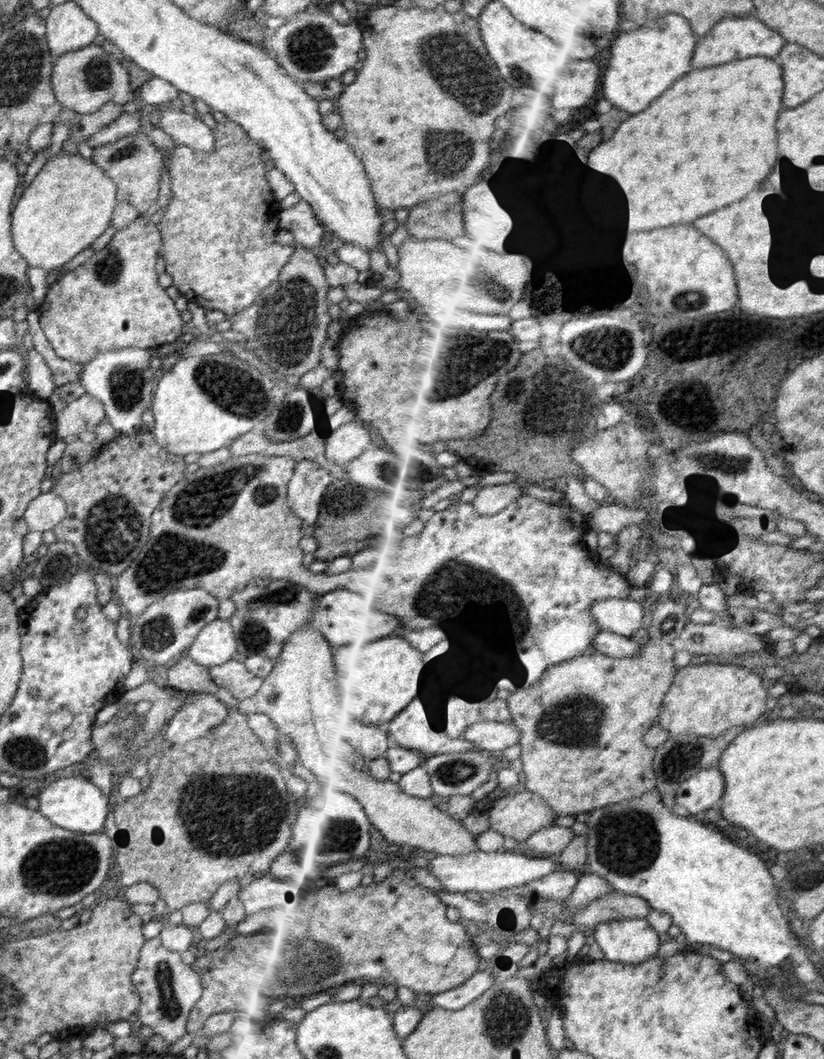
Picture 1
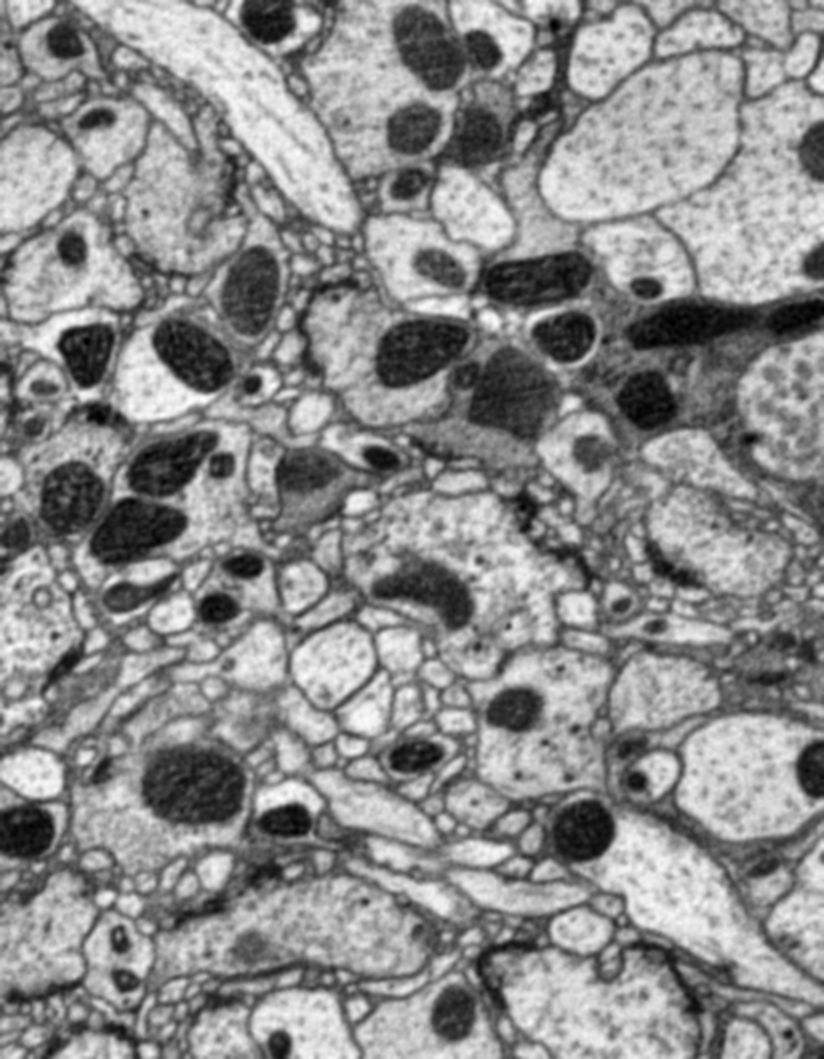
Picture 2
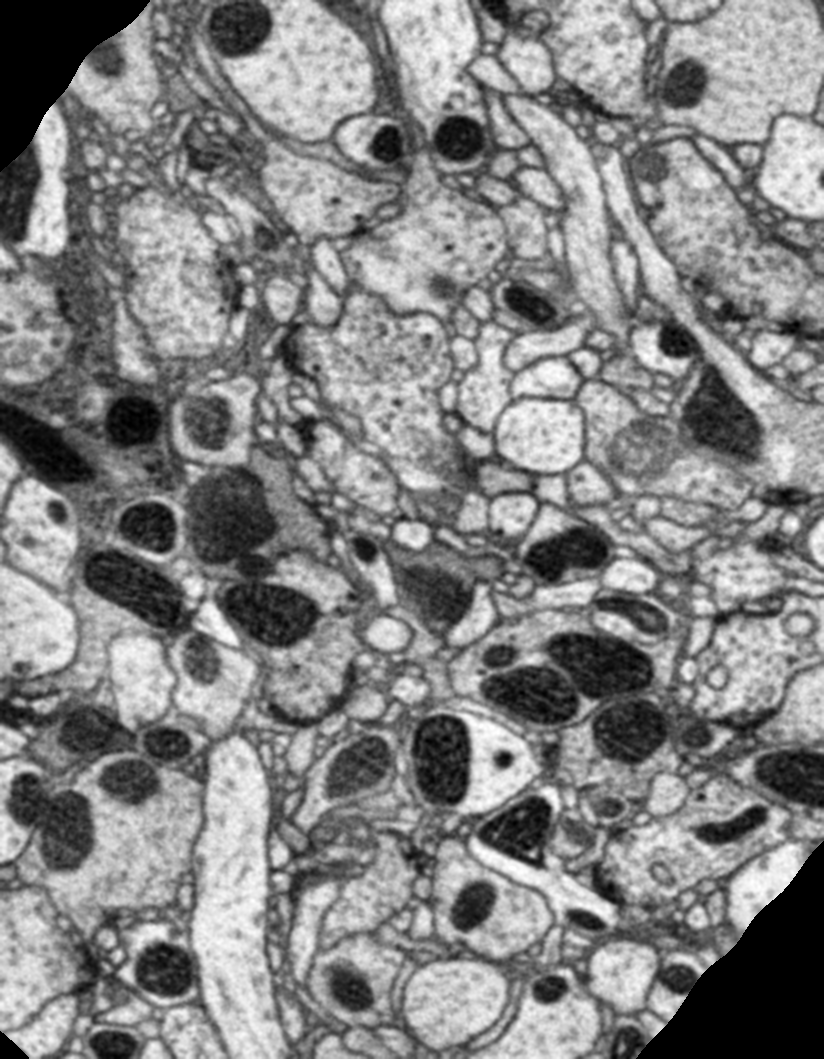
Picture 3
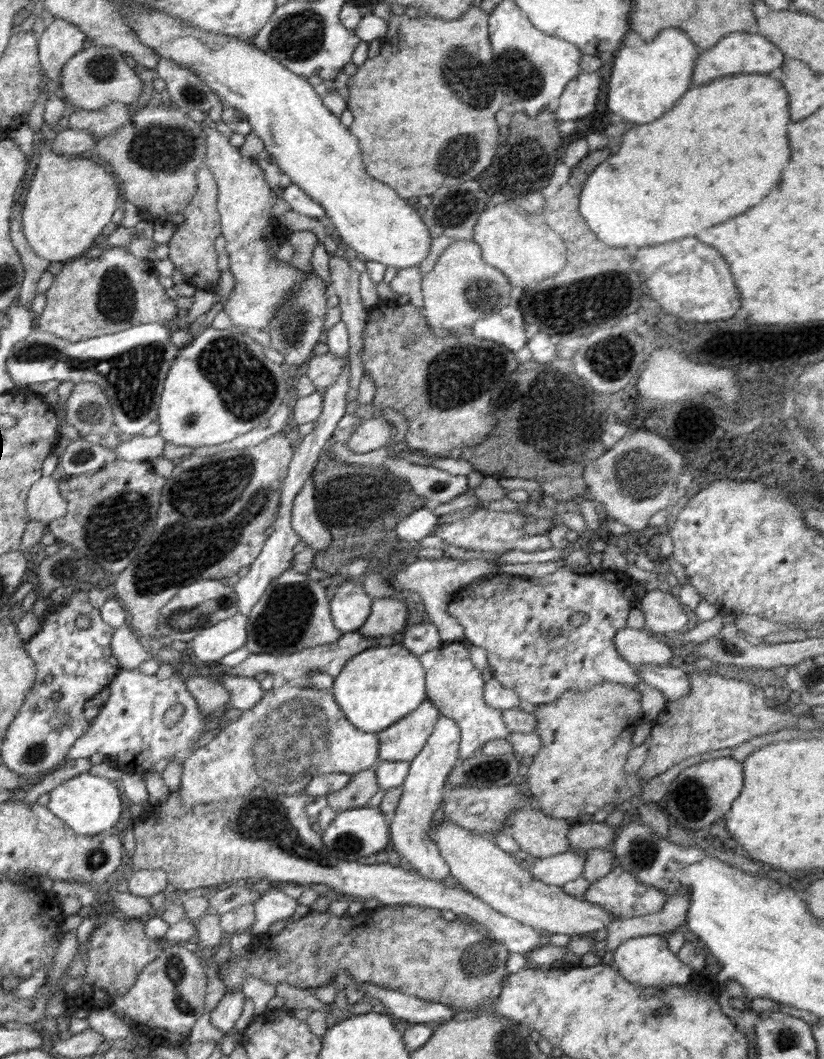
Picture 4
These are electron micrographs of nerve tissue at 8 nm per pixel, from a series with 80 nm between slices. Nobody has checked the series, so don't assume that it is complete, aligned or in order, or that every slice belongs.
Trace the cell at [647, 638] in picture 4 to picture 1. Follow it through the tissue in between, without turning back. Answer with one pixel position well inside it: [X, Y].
[624, 616]

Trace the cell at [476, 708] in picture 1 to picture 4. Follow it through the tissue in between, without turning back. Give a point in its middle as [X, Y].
[422, 793]

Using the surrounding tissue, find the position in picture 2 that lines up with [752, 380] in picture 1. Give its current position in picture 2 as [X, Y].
[707, 369]

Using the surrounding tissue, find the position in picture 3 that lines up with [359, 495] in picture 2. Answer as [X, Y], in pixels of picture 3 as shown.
[411, 544]

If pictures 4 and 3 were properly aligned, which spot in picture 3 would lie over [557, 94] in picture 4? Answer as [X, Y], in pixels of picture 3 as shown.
[13, 757]

